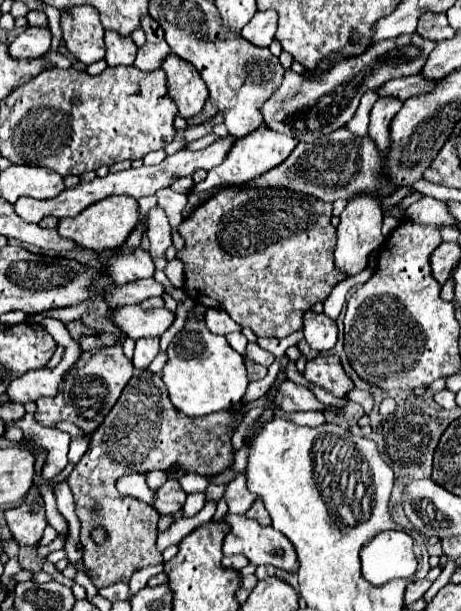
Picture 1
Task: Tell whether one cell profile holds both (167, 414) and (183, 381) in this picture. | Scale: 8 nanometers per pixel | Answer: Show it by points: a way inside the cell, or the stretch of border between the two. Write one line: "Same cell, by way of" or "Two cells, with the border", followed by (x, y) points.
Two cells, with the border (161, 374), (162, 380), (168, 387), (172, 404), (180, 412), (186, 414), (186, 416), (207, 416), (227, 410), (233, 407), (233, 405), (241, 403)

